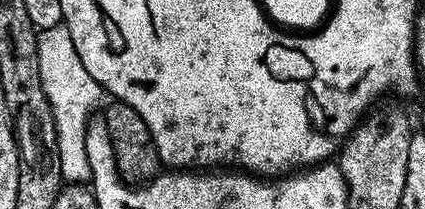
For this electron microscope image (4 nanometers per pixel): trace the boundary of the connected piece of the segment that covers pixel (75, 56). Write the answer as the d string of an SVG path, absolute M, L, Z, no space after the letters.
M65 23L38 32L38 56L40 81L54 114L60 149L60 173L67 184L89 184L92 176L88 152L84 150L84 133L91 115L95 114L97 107L94 106L103 102L103 89L92 77L92 73L84 69L84 61L80 61L80 53L76 53L76 45L72 45L72 33L68 33Z

